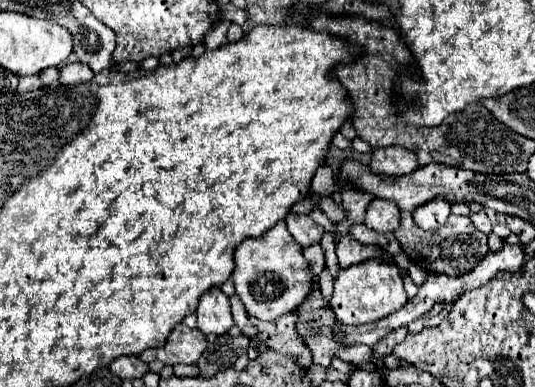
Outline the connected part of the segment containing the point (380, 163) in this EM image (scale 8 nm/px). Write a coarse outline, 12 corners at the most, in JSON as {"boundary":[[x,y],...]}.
{"boundary":[[374,149],[370,171],[400,177],[418,167],[412,151]]}

